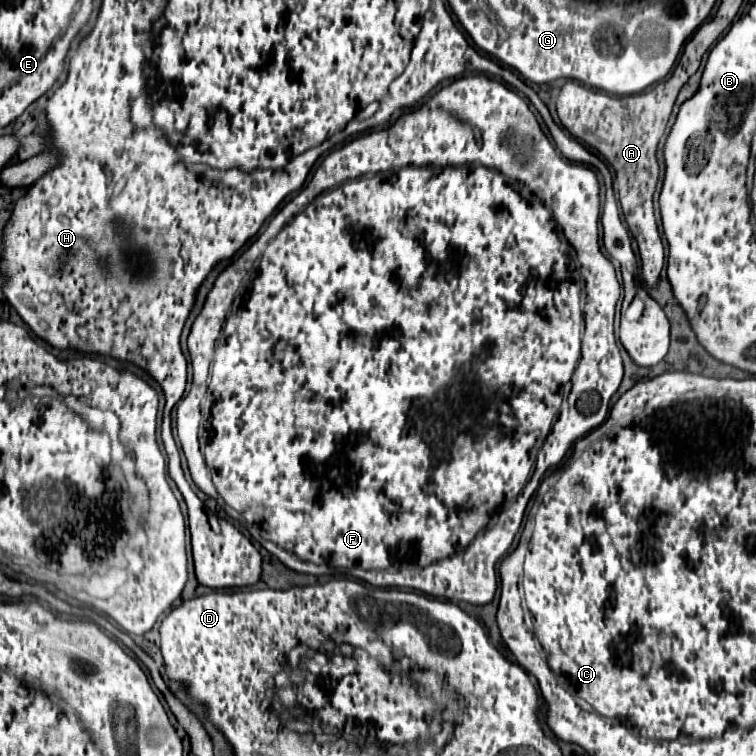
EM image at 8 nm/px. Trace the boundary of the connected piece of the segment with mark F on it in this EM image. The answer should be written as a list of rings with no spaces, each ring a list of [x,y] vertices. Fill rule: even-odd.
[[[470,74],[454,80],[452,84],[448,84],[440,92],[436,92],[430,100],[426,100],[420,108],[402,114],[388,128],[374,130],[374,132],[370,132],[370,134],[366,134],[362,138],[356,138],[356,140],[344,144],[340,150],[334,150],[332,154],[328,154],[322,160],[322,164],[314,172],[310,184],[296,198],[292,198],[282,210],[276,212],[276,216],[270,220],[270,224],[264,230],[264,234],[260,234],[254,240],[254,244],[248,248],[250,250],[250,262],[246,262],[244,266],[246,266],[246,270],[250,268],[250,282],[248,282],[248,272],[246,272],[246,278],[242,278],[241,273],[234,274],[236,270],[238,272],[244,272],[242,270],[244,266],[238,266],[236,260],[232,260],[232,264],[226,268],[226,270],[230,270],[230,273],[224,274],[224,272],[220,272],[220,276],[216,278],[212,290],[206,296],[204,308],[200,310],[198,318],[192,324],[192,332],[188,336],[188,354],[190,354],[190,362],[192,362],[192,368],[194,368],[194,378],[192,378],[192,388],[190,388],[188,396],[184,400],[180,400],[180,404],[178,404],[176,420],[178,420],[178,438],[180,438],[180,444],[182,444],[182,450],[184,450],[184,456],[186,456],[186,462],[188,462],[188,468],[190,468],[190,474],[192,474],[194,484],[204,494],[208,494],[210,498],[218,500],[224,506],[224,510],[228,512],[228,516],[232,516],[236,522],[240,522],[250,532],[250,536],[256,542],[260,542],[284,566],[288,566],[288,568],[292,568],[296,572],[316,574],[316,576],[320,576],[320,574],[322,576],[332,576],[338,568],[348,568],[350,576],[354,576],[358,580],[364,580],[364,582],[368,582],[372,586],[384,586],[384,588],[386,586],[398,586],[398,588],[404,586],[404,588],[420,590],[420,592],[424,592],[428,596],[434,596],[434,598],[462,600],[462,602],[470,602],[470,604],[478,604],[478,606],[488,604],[494,598],[496,586],[498,586],[496,584],[498,582],[496,580],[496,566],[502,560],[502,556],[506,556],[506,552],[510,550],[510,546],[514,542],[514,536],[520,530],[520,524],[522,524],[522,518],[524,518],[524,510],[528,506],[528,500],[536,492],[536,488],[538,488],[544,472],[550,466],[556,466],[564,458],[564,454],[568,452],[568,448],[570,448],[570,444],[574,440],[582,438],[584,434],[588,434],[592,428],[600,426],[606,420],[606,416],[608,416],[608,402],[614,396],[614,392],[618,390],[618,386],[622,382],[622,376],[624,376],[622,356],[620,356],[620,350],[616,346],[614,331],[615,306],[618,298],[620,298],[620,294],[622,294],[622,288],[620,288],[620,284],[616,280],[616,272],[614,272],[612,262],[600,252],[600,244],[598,244],[598,216],[600,216],[600,186],[598,186],[596,174],[588,166],[582,166],[582,164],[572,162],[565,157],[562,158],[561,153],[555,146],[552,146],[550,140],[546,138],[546,134],[542,132],[542,128],[540,128],[536,116],[532,114],[532,110],[528,108],[528,104],[518,94],[514,94],[512,90],[508,90],[502,82],[498,82],[498,80],[492,78],[490,80],[484,74]],[[520,134],[534,138],[532,150],[528,150],[528,156],[524,156],[524,158],[518,156],[522,152],[516,148],[516,144],[512,146],[512,142],[510,142],[516,136],[520,138]],[[572,262],[580,262],[580,268],[582,270],[588,268],[588,280],[584,278],[583,292],[578,287],[578,283],[572,281],[571,277],[566,277],[568,276],[568,272],[570,272],[570,268],[572,268]]]

